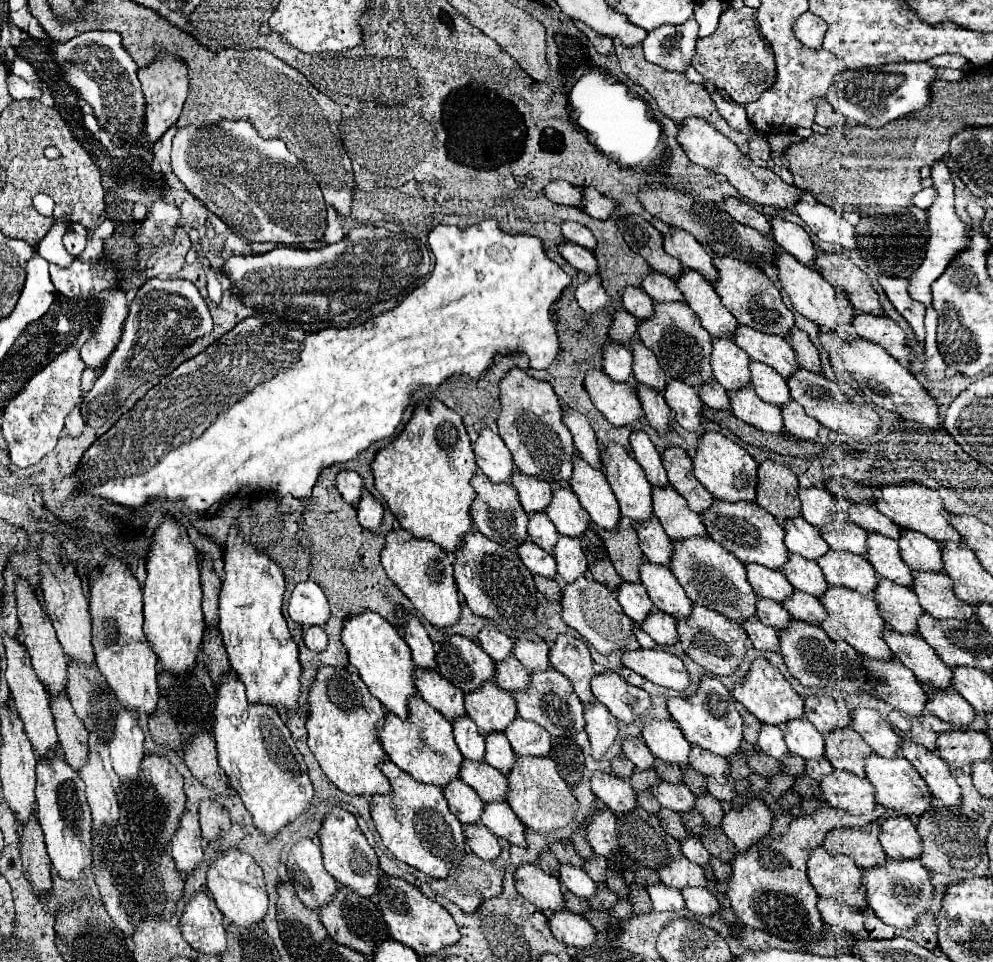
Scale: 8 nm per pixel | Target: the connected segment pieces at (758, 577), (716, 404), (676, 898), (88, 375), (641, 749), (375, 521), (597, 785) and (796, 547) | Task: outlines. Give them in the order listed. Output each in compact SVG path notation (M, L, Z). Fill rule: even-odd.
M746 564L746 576L750 586L756 590L756 594L764 598L772 598L776 602L786 600L792 594L792 584L780 574L778 570L768 570L766 566L760 564Z
M710 378L708 382L704 382L702 388L698 388L698 396L704 400L706 406L710 406L714 410L728 410L730 408L726 390L714 378Z
M662 882L648 884L646 892L648 892L650 900L652 900L654 910L660 910L660 912L678 912L678 910L684 908L684 900L682 900L680 892L672 890L670 886L664 886Z
M84 370L82 378L80 378L80 390L82 390L82 394L86 394L94 386L96 378L98 378L98 372L96 370Z
M626 738L622 740L622 752L626 754L628 760L634 762L636 768L652 768L654 766L654 756L644 744L642 738Z
M364 490L364 494L360 496L356 510L358 510L358 522L362 528L366 528L366 530L378 530L380 528L384 508L382 508L380 500L376 500L368 490Z
M596 772L590 778L590 788L610 810L630 812L636 808L636 794L626 780L620 780L614 774Z
M802 516L788 518L784 522L784 530L786 530L784 544L790 552L800 554L810 560L816 560L828 552L828 544L822 540L816 526L808 524Z

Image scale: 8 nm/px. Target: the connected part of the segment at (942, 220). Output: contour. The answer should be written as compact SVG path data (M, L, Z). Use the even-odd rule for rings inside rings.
M944 160L936 162L932 166L932 186L938 190L936 200L932 202L932 206L926 210L928 212L928 244L926 244L926 256L924 262L920 264L920 268L916 272L912 272L910 276L910 286L908 286L908 294L924 304L930 306L932 304L932 294L930 294L930 284L946 270L946 266L950 264L950 260L968 246L968 236L966 236L966 224L956 216L954 212L954 184L950 178L950 170L946 166Z

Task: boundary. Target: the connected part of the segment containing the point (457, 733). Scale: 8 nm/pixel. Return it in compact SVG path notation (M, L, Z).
M468 716L454 718L454 738L464 758L468 760L484 760L484 736L476 730L476 724Z

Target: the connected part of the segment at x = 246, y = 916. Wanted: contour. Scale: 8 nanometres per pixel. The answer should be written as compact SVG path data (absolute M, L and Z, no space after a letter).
M226 848L220 852L216 860L210 862L206 872L206 886L216 900L218 910L228 918L230 922L238 926L254 926L260 922L268 910L268 896L264 888L264 876L262 868L254 862L250 854L240 852L238 848Z

